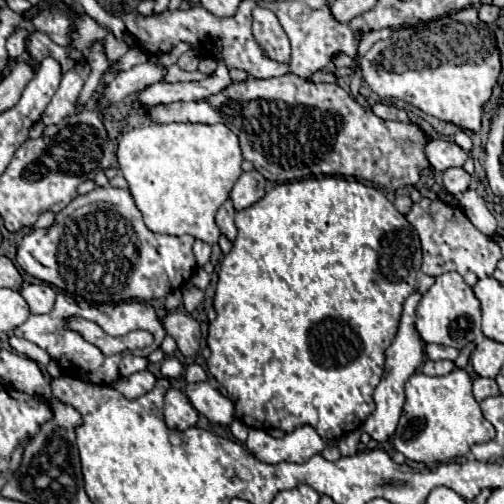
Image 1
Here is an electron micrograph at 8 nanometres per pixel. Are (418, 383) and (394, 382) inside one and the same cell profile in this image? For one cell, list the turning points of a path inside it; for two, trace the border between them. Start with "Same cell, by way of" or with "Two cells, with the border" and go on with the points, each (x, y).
Two cells, with the border (390, 439), (395, 433), (402, 416), (404, 403), (406, 402), (406, 381), (414, 373), (420, 371)

